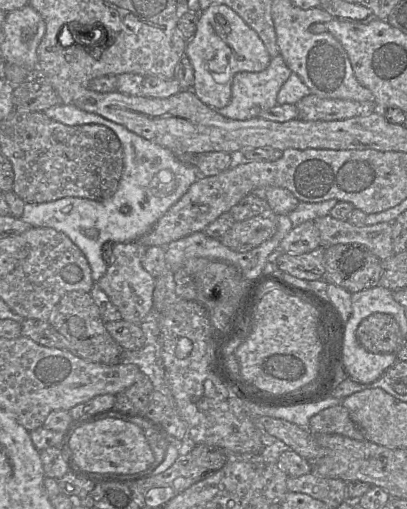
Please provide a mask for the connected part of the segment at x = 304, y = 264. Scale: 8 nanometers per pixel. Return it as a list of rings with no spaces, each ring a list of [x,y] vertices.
[[[319,246],[308,253],[281,252],[276,259],[277,267],[290,275],[304,280],[323,279],[323,256],[326,247]]]

